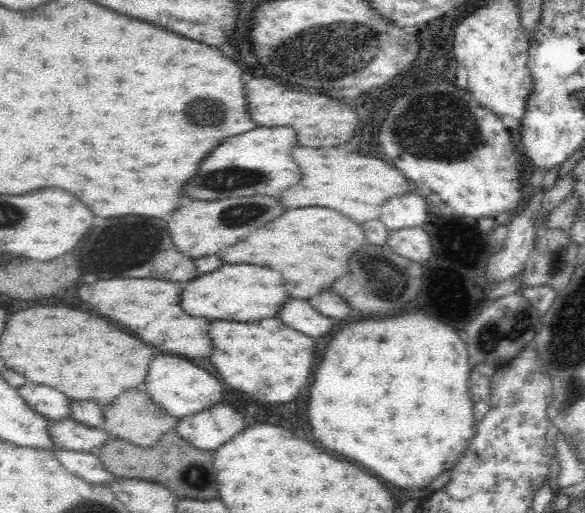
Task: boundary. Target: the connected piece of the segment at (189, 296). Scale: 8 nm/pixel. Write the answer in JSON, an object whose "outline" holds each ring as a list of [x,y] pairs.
{"outline":[[[226,264],[216,272],[207,272],[186,282],[180,290],[179,307],[188,316],[208,318],[208,320],[234,320],[234,322],[252,322],[263,318],[272,318],[280,304],[286,302],[282,280],[278,272],[246,264]]]}

